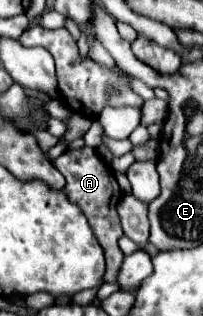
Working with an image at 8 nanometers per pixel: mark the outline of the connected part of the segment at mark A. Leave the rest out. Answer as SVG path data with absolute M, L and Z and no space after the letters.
M83 146L77 150L65 150L59 158L51 160L53 166L65 176L67 184L67 196L71 202L75 202L77 206L81 206L83 214L87 216L103 252L105 252L105 260L107 260L107 272L105 272L105 282L117 282L117 274L119 274L119 266L123 264L123 252L119 248L119 238L123 236L121 232L121 224L119 224L119 216L115 206L121 200L121 188L113 176L113 170L99 158L95 148Z

